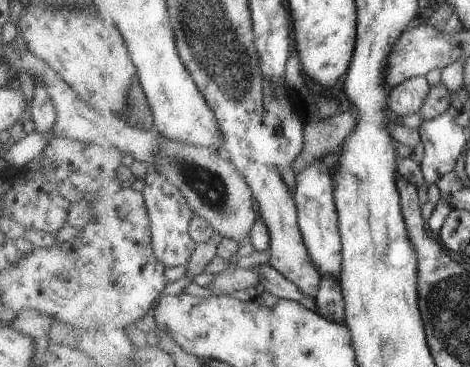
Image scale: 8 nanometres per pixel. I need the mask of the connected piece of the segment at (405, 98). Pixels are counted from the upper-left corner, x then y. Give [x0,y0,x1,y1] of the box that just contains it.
[389,77,432,117]

